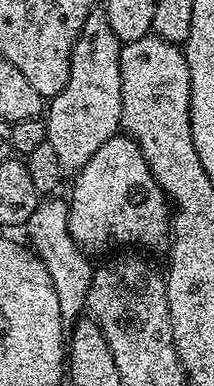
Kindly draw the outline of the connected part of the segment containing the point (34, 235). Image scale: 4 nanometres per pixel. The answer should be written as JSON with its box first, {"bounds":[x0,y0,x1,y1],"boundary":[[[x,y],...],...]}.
{"bounds":[25,196,94,330],"boundary":[[[57,196],[40,199],[26,222],[25,232],[30,247],[43,260],[48,275],[51,276],[59,301],[61,327],[69,330],[86,307],[86,296],[90,290],[94,267],[87,262],[88,257],[69,235],[69,205],[64,199],[62,201],[59,199]]]}

